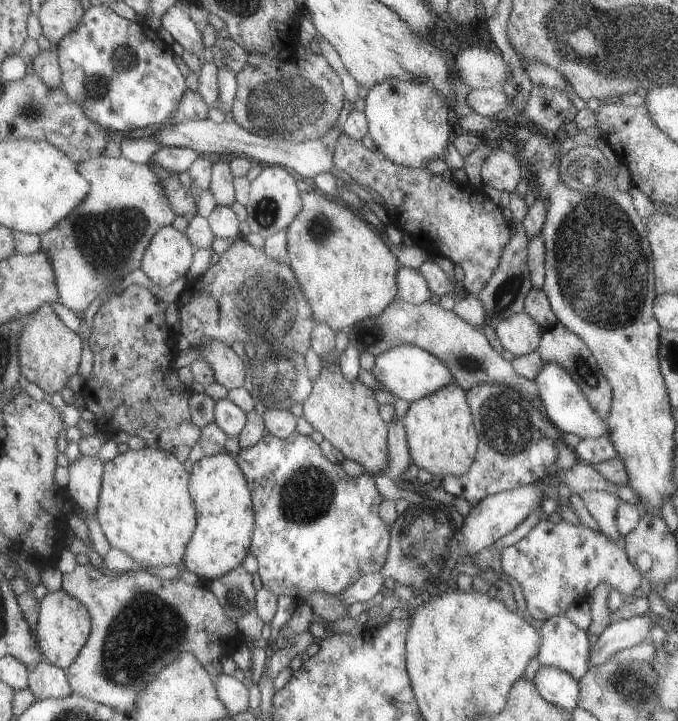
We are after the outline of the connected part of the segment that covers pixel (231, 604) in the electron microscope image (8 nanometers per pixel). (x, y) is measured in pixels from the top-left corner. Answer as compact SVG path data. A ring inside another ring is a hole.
M241 565L230 573L208 582L210 592L222 606L227 618L238 622L246 614L255 610L253 576Z

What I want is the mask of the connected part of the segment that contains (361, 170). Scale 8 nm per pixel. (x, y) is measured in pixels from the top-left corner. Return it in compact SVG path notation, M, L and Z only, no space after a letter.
M342 134L336 142L334 165L346 171L355 181L356 189L364 193L364 189L372 189L384 197L384 207L391 219L391 223L404 232L410 243L417 244L427 252L434 251L442 254L454 265L462 267L464 271L463 286L466 294L478 295L482 293L493 279L501 257L510 240L510 226L502 216L502 210L484 194L465 188L466 185L453 185L448 174L436 176L428 169L406 169L386 158L385 154L375 148L365 148L361 141L350 139Z

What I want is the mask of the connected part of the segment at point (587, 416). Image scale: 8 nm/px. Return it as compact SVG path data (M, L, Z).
M544 363L534 381L539 389L543 415L550 418L562 433L575 434L582 439L596 439L609 434L608 424L594 411L589 399L564 367L557 363Z

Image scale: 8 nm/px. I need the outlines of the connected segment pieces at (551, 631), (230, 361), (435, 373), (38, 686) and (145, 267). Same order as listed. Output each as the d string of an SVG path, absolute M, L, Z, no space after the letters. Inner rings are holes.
M566 615L548 618L539 630L543 637L538 652L540 665L564 670L579 682L589 670L592 645L587 632L575 626Z
M211 341L204 347L191 348L179 352L174 370L189 367L196 358L204 358L212 366L216 382L228 391L244 387L246 380L246 362L238 357L230 345Z
M399 345L386 353L381 353L376 357L376 366L372 372L382 384L382 390L389 391L396 398L410 403L420 401L456 382L453 372L440 358L413 345Z
M48 660L31 668L29 672L29 686L37 700L49 697L67 697L72 694L72 688L67 680L66 672Z
M167 225L159 229L150 242L141 262L141 270L152 283L166 287L187 276L194 254L187 236Z

